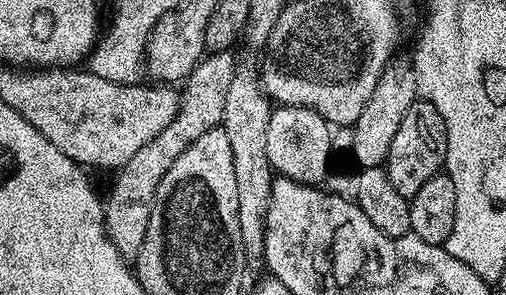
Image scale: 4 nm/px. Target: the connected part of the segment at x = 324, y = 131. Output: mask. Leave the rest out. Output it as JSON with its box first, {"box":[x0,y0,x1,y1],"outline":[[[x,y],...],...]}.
{"box":[266,107,334,185],"outline":[[[277,107],[270,118],[270,130],[266,134],[266,154],[270,158],[273,169],[279,175],[288,176],[300,184],[319,185],[321,183],[319,180],[323,181],[329,175],[330,161],[334,156],[333,133],[328,130],[330,130],[329,122],[308,108]]]}

